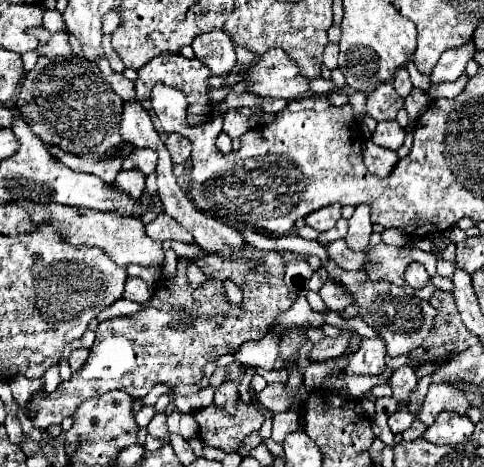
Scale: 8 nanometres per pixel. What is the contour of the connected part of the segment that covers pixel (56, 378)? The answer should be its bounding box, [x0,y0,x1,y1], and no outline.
[43,364,60,393]

